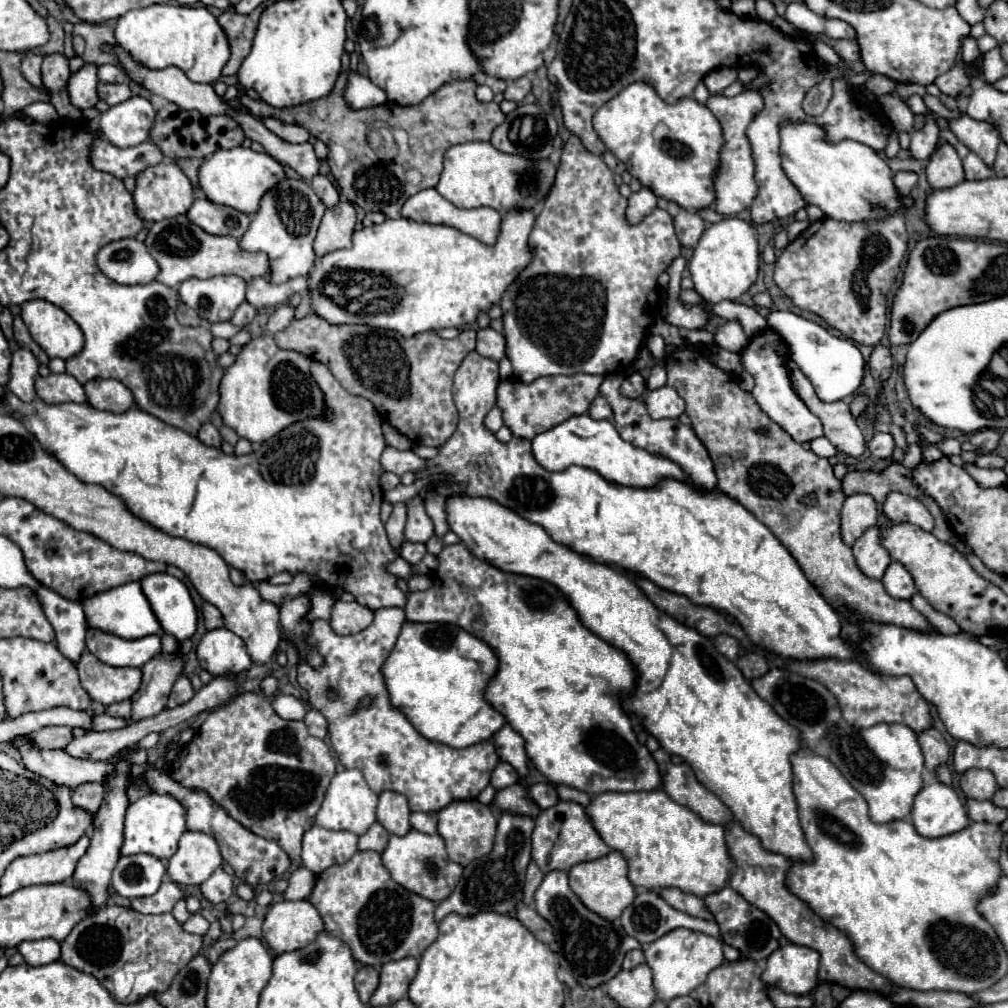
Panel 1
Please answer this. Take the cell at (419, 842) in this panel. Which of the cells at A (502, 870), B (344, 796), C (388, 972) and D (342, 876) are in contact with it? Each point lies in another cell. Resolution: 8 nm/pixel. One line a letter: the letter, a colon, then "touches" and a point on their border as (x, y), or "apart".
A: touches (454, 888)
B: apart
C: apart
D: touches (401, 885)

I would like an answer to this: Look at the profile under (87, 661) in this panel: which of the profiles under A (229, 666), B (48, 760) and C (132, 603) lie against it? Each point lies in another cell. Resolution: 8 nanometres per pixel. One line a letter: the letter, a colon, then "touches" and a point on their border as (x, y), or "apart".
A: apart
B: apart
C: apart

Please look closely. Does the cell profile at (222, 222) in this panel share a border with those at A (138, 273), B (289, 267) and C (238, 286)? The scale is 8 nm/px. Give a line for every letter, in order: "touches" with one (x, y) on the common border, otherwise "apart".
A: apart
B: touches (247, 228)
C: apart

